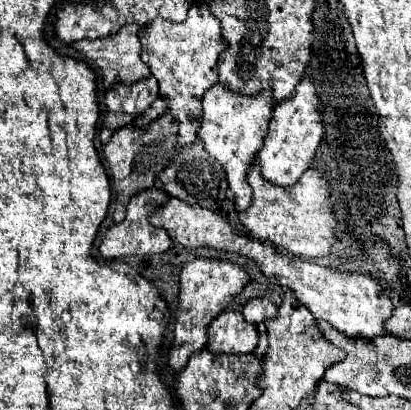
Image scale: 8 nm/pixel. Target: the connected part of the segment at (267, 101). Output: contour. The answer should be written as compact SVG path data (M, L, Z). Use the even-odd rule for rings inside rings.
M217 83L203 95L203 113L199 117L197 137L203 141L207 153L225 167L229 187L235 193L237 211L245 211L251 205L253 191L247 183L247 171L255 159L255 153L263 145L271 113L273 113L273 97L269 93L259 93L255 97L241 97L229 93L223 85Z

